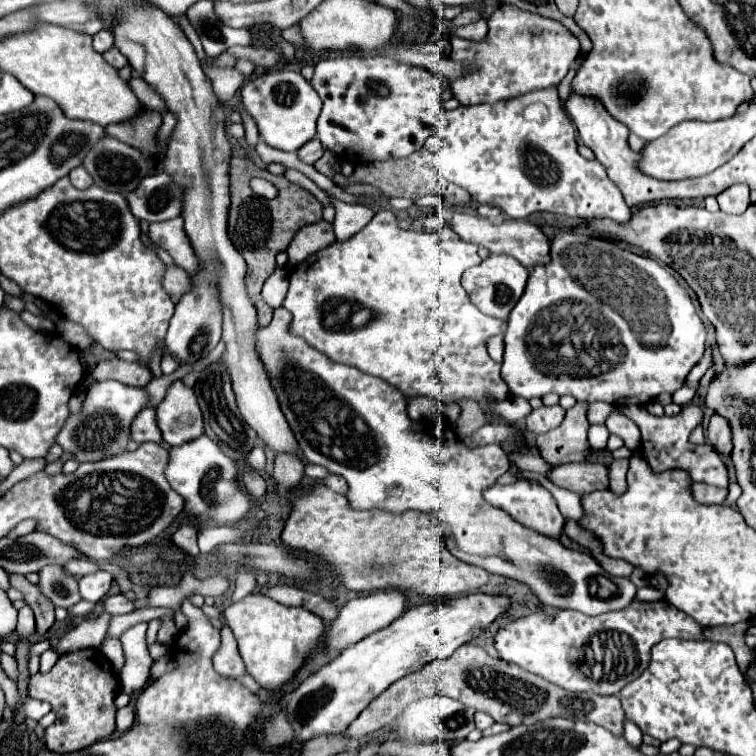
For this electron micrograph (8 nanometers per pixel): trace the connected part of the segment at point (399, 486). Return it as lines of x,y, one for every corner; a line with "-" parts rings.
285,307
275,309
273,319
267,327
257,325
255,349
269,375
281,411
297,437
301,453
309,463
323,465
329,471
345,477
349,485
347,499
353,509
385,509
393,513
415,509
423,513
435,513
445,533
447,549
453,551
455,557
465,563
477,565
489,573
517,579
519,583
527,585
543,605
549,607
573,609
585,615
599,615
605,611
623,609
633,601
637,587
629,579
615,581
619,591
611,599
599,599
595,593
591,593
591,583
599,575
609,575
593,557
575,549
567,549
559,543
559,539
551,539
533,529
527,529
503,511
485,503
483,491
491,487
491,483
497,481
511,467
511,463
507,463
505,451
499,445
469,449
461,445
461,441
457,441
455,433
445,420
440,423
442,429
436,430
436,436
429,435
432,427
430,423
413,422
407,417
407,401
395,387
359,371
357,367
333,363
327,355
305,343
305,339
293,335
289,331
289,323
291,313

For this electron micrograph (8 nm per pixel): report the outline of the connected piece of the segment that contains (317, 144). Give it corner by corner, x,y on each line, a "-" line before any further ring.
311,139
311,141
307,141
297,153
299,153
299,159
301,159
303,163
313,165
317,159
321,159
323,151
325,151
325,149
323,149
321,141
319,141
319,139

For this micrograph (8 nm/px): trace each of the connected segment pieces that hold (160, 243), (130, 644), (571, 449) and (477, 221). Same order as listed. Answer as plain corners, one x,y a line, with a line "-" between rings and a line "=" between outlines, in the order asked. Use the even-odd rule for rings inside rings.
175,217
169,221
161,221
161,223
151,223
149,239
157,247
165,249
175,259
175,265
183,267
189,275
193,275
193,271
197,271
199,259
183,229
183,217
=
139,623
127,629
125,635
121,637
125,649
125,665
119,673
119,683
121,683
121,691
127,695
141,691
149,679
149,667
153,659
145,645
145,631
147,631
147,623
=
575,403
567,411
559,427
535,439
537,451
547,463
553,463
553,457
555,457
555,463
561,463
561,459
583,461
591,453
591,447
587,441
589,423
587,423
585,411
587,411
587,403
=
441,211
441,215
449,223
449,227
459,233
461,239
477,243
479,247
487,247
491,253
497,253
497,255
511,255
527,269
533,269
535,265
541,265
541,263
549,263
549,241
551,239
537,225
533,225
529,221
509,219
503,223
493,223
479,215
465,215
465,213
449,215
445,211

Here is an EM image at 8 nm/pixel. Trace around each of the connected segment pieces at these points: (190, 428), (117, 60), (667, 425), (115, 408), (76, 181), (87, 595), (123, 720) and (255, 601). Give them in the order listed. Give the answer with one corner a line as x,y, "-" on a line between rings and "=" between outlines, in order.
175,381
169,387
167,397
157,405
157,423
163,433
163,441
171,447
197,439
203,433
203,417
193,389
=
111,47
109,51
105,51
105,53
103,53
103,57
105,57
105,61
107,61
107,63
111,63
115,69
121,69
121,67
125,67
125,65
127,65
125,55
121,55
121,51
117,51
115,47
=
625,405
625,407
621,407
621,411
639,425
639,429
641,429
641,455
651,465
653,471
661,473
667,469
685,469
685,471
689,471
689,475
695,481
703,481
703,483
717,485
717,487
729,485
727,465
717,455
717,451
707,443
693,445
689,441
689,435
693,433
693,429
697,425
701,425
701,421
703,421
703,409
699,405
685,405
681,409
681,413
673,415
673,417
649,415
645,411
645,407
641,407
641,405
=
99,381
87,389
83,407
79,413
71,413
65,421
65,427
57,433
55,443
79,463
101,461
113,455
127,451
131,423
137,417
137,411
145,409
149,403
149,393
143,387
129,387
121,381
=
75,167
75,169
69,173
69,179
71,179
73,187
77,187
77,189
87,189
89,185
93,185
91,175
89,175
83,167
=
105,571
83,575
79,579
81,597
87,599
87,601
101,601
107,595
107,591
109,591
111,581
113,581
113,577
109,573
105,573
=
131,705
119,709
119,711
117,711
117,729
115,729
113,737
121,735
121,733
127,731
129,727
133,727
133,723
135,723
135,709
133,709
=
251,593
229,605
223,611
223,617
239,643
247,673
265,689
279,689
285,685
323,637
321,617
301,607
285,607
261,593

